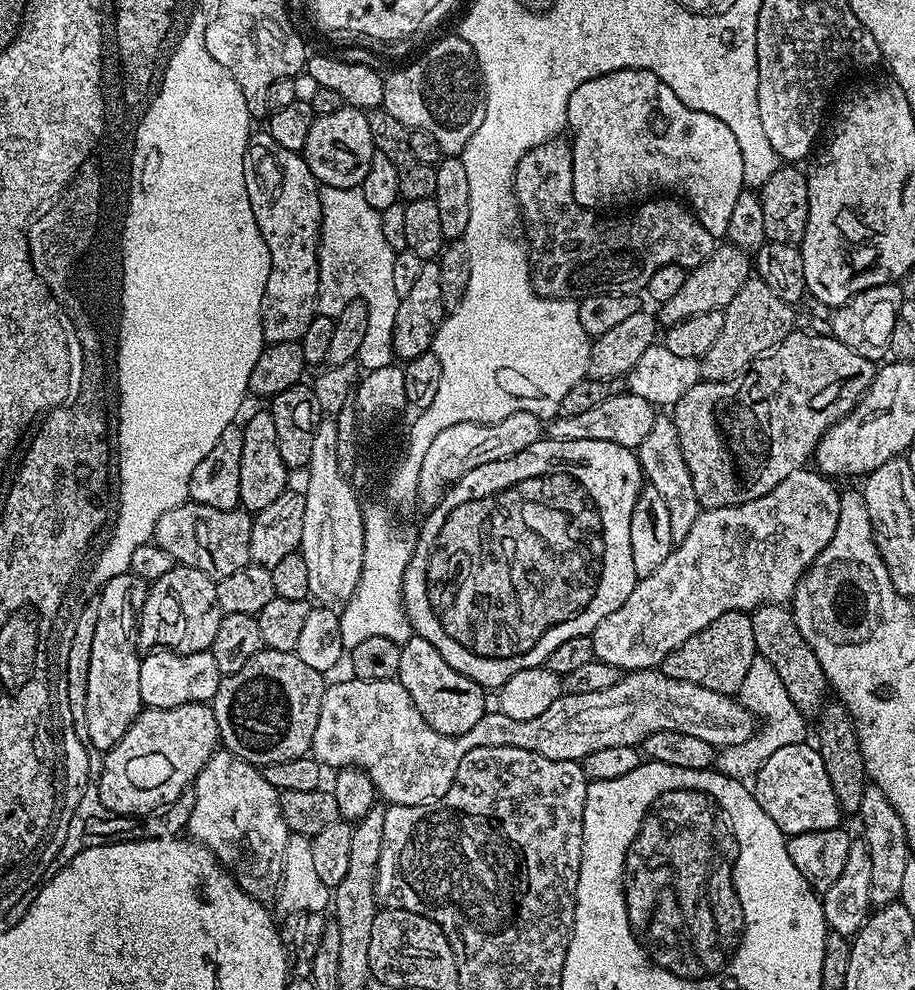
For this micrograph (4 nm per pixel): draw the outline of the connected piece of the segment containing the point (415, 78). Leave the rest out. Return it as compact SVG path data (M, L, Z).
M452 34L445 40L440 40L437 44L432 44L420 57L417 58L413 64L408 64L405 68L400 68L397 72L387 73L384 76L384 109L390 114L394 114L394 118L398 118L398 122L402 122L404 127L411 130L417 128L418 130L426 130L426 134L430 134L434 138L434 142L438 142L441 153L444 156L459 156L463 152L466 142L470 142L470 137L473 136L474 130L478 130L478 126L482 126L482 118L486 114L486 98L484 97L484 82L480 74L480 67L476 61L474 50L459 34Z

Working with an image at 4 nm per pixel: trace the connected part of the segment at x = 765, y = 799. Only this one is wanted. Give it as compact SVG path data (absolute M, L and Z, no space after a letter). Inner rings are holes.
M811 743L782 746L775 754L770 754L754 777L756 800L774 818L774 822L788 836L797 836L818 830L839 828L842 813L838 798L834 798L834 786L822 766L822 758Z

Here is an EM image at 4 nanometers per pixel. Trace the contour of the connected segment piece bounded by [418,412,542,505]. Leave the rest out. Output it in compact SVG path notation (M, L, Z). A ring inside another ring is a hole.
M529 412L510 414L510 418L502 418L493 424L475 424L474 422L458 422L454 426L446 426L434 442L430 442L430 450L426 450L426 458L422 458L418 500L431 505L440 499L442 487L452 486L463 481L466 474L473 472L478 466L486 466L486 462L498 462L526 450L526 446L534 446L542 438L542 421L539 416Z

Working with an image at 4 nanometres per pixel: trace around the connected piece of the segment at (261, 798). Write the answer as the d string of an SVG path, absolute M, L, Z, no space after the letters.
M217 750L196 775L194 810L186 832L197 844L206 846L236 881L256 900L268 902L277 895L284 879L286 842L290 835L282 818L280 792L266 782L257 765L238 758L233 752Z

